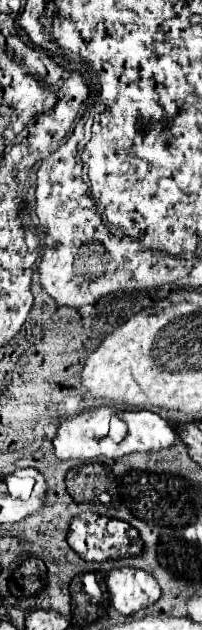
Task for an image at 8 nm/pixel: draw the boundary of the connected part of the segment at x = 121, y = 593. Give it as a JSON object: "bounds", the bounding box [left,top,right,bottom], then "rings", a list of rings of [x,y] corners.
{"bounds":[106,568,160,614],"rings":[[[116,568],[106,578],[112,606],[120,614],[134,614],[160,598],[160,586],[152,574],[136,574],[136,568]]]}

